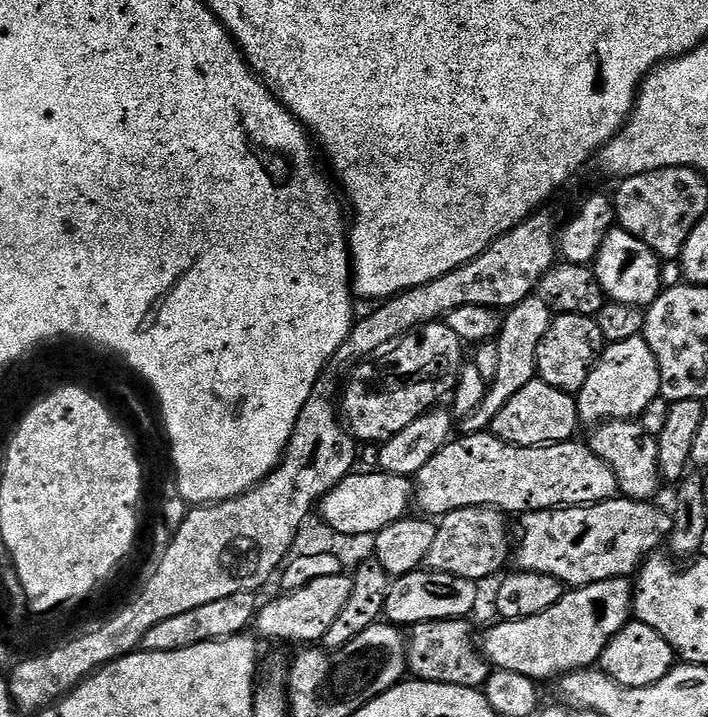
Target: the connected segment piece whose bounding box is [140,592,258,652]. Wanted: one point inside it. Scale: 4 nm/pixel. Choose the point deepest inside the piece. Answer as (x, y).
(232, 616)

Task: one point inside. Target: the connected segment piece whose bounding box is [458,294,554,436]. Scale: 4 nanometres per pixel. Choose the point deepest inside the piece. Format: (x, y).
(523, 326)

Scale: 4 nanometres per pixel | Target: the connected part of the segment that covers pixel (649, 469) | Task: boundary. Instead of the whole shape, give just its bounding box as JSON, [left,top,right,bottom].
[586,420,662,501]

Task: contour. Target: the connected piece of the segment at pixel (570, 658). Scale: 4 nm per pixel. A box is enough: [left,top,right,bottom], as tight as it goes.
[482,576,633,682]

